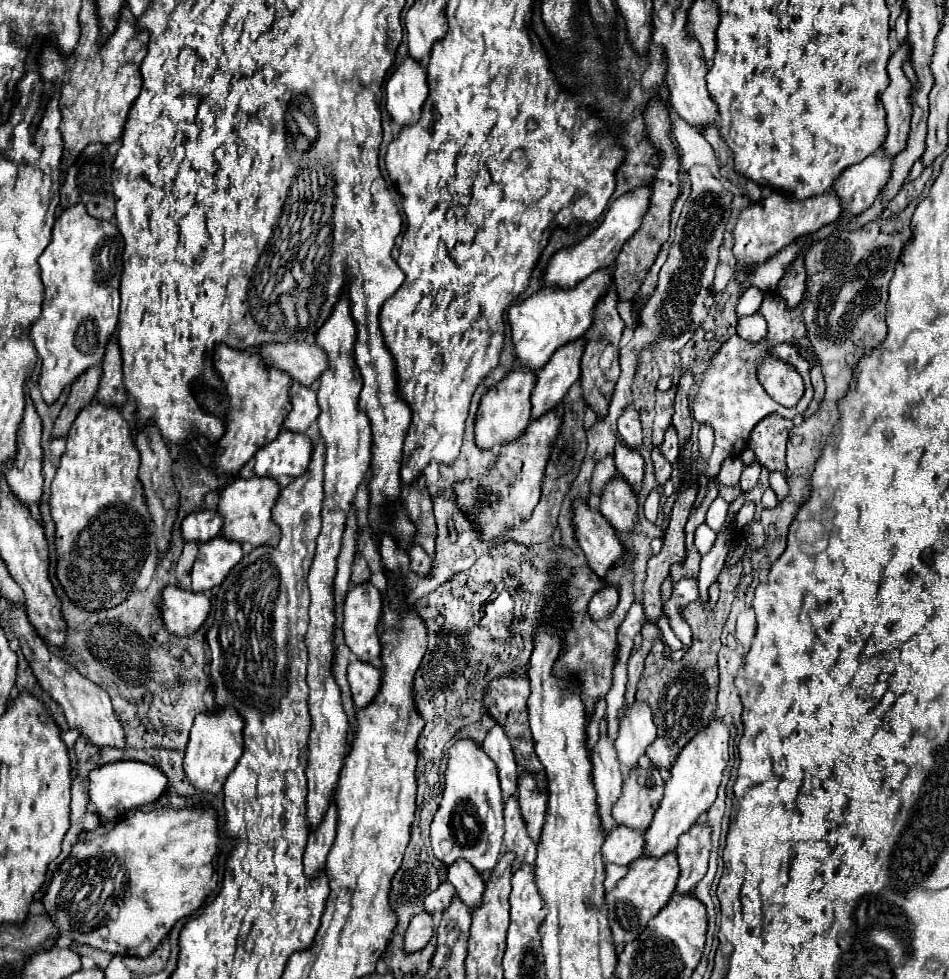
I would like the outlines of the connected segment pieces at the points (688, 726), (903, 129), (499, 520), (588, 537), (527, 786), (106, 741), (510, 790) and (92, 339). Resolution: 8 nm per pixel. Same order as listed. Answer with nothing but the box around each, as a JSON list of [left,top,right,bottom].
[[637,562,741,768],[881,42,911,156],[453,410,561,536],[573,502,625,578],[519,774,547,842],[9,606,127,748],[483,726,519,800],[29,206,123,404]]

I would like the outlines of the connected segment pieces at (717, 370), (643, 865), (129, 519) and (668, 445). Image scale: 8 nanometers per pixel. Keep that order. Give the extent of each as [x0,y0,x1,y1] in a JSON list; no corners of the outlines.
[[693,336,813,478],[607,852,679,944],[49,402,151,610],[661,424,679,464]]

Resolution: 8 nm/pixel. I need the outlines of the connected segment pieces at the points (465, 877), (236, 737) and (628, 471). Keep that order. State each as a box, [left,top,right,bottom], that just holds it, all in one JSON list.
[[449,862,485,908],[183,708,243,796],[615,444,643,494]]

